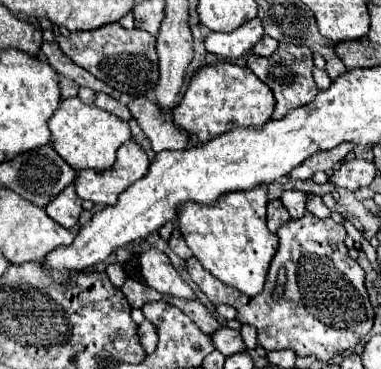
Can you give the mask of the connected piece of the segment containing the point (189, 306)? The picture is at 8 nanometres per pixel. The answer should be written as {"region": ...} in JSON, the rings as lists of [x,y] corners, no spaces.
{"region":[[[166,298],[170,304],[178,306],[186,316],[190,316],[190,320],[206,334],[206,336],[212,336],[222,324],[206,310],[206,306],[198,300],[170,300]]]}

